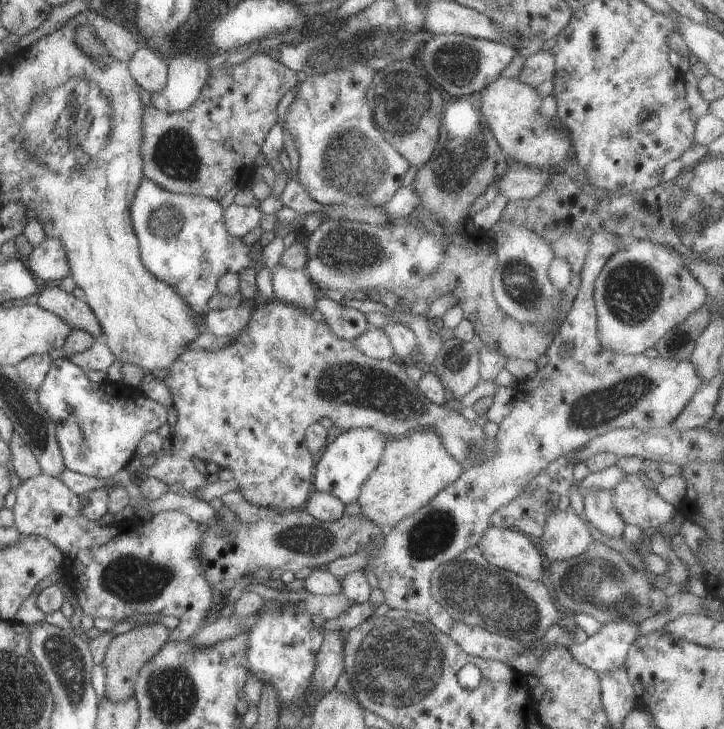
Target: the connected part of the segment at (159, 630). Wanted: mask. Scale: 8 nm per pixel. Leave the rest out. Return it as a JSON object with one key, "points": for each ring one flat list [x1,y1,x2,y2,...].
{"points":[[161,623,143,624,135,626,125,633,115,635,115,638,111,639,105,650,105,656,99,664,100,671,102,671,103,696,109,702,119,702,119,700,133,696,134,682,141,666,161,648,170,633,171,630]]}

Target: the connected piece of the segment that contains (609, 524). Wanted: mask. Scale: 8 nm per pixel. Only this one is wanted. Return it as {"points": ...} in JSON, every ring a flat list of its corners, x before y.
{"points":[[611,489,597,490,587,494,583,501,581,517,585,522,593,526,600,534,613,537,615,540,621,536,625,528,621,516,617,514,613,502,611,502]]}

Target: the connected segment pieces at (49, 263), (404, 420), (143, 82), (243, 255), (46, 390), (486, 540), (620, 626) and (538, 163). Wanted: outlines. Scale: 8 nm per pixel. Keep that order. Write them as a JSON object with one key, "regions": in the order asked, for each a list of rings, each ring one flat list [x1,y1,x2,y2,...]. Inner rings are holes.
{"regions":[[[47,238,24,258,28,270,39,280,54,284,70,274,67,258,57,238]],[[266,300,260,308,255,308,247,324,241,328,236,334,235,339,230,342,224,349,217,350,192,350,185,349,181,356,171,363,169,372,164,378,159,380,167,389,172,399,172,404,176,408,176,423,173,426,173,432,169,435,171,439,171,448,169,448,169,454,160,453,157,454,155,462,151,466,143,467,138,478,159,478,163,484,173,485,178,481,189,482,189,466,191,466,192,459,201,460,205,463,214,463,221,468,227,468,231,470,233,479,237,482,237,491,241,496,254,506,259,508,275,508,278,513,287,511,293,511,295,509,303,508,309,494,311,494,311,478,313,478,314,470,314,455,312,455,307,446,305,446,305,428,311,423,315,423,319,418,326,416,329,418,334,426,340,427,343,431,349,428,372,428,377,430,387,438,401,437,405,434,409,434,415,429,427,428,433,429,439,436,441,436,441,442,443,442,443,448,451,454,451,458,461,466,463,471,469,470,473,466,477,466,485,459,489,460,493,454,495,454,495,438,487,438,483,434,481,426,474,424,471,415,466,412,457,412,450,404,433,404,426,399,426,396,417,388,415,382,411,382,407,373,404,371,404,364,398,359,383,359,373,360,373,358,367,358,365,354,361,354,351,340,341,340,337,338,329,326,321,320,318,315,307,312,307,310,299,310,291,304,285,304,285,302,278,302,276,300]],[[141,44,128,60,128,71,138,86,147,92,159,92,166,81,168,60]],[[142,177,133,200,129,206,129,218,133,227,133,232,138,240,140,259,143,266,157,280,169,284,171,288,179,294,179,298,189,306,191,314,203,316,206,313,205,304,209,297,216,293,215,284,225,272,237,272,251,268,254,271,265,268,263,266,263,250,253,250,251,254,251,244,243,242,243,238,235,238,225,230,223,222,223,210,218,200,211,200,202,196,191,196,177,193,169,193,157,186,155,182]],[[61,358,51,359,49,370,37,389,37,402,55,424,55,440,65,468,95,478,111,477,123,469,129,459,136,456,135,448,141,437,155,431,167,420,166,408,146,397,139,386,130,387,108,380,92,382,81,368]],[[490,525,481,535,478,548,486,563,538,582,543,569,543,557,526,534,510,528]],[[639,620,601,623,601,630,597,634,586,637,581,643,571,645,568,648,569,654,577,664,582,664,598,674,617,670,623,665,640,623]],[[497,77,481,92,473,93,479,98,479,110,487,122,491,134,496,138,505,154,513,160,534,169,558,169,571,153,571,140,555,118,540,115,541,97,532,86,516,78]]]}

